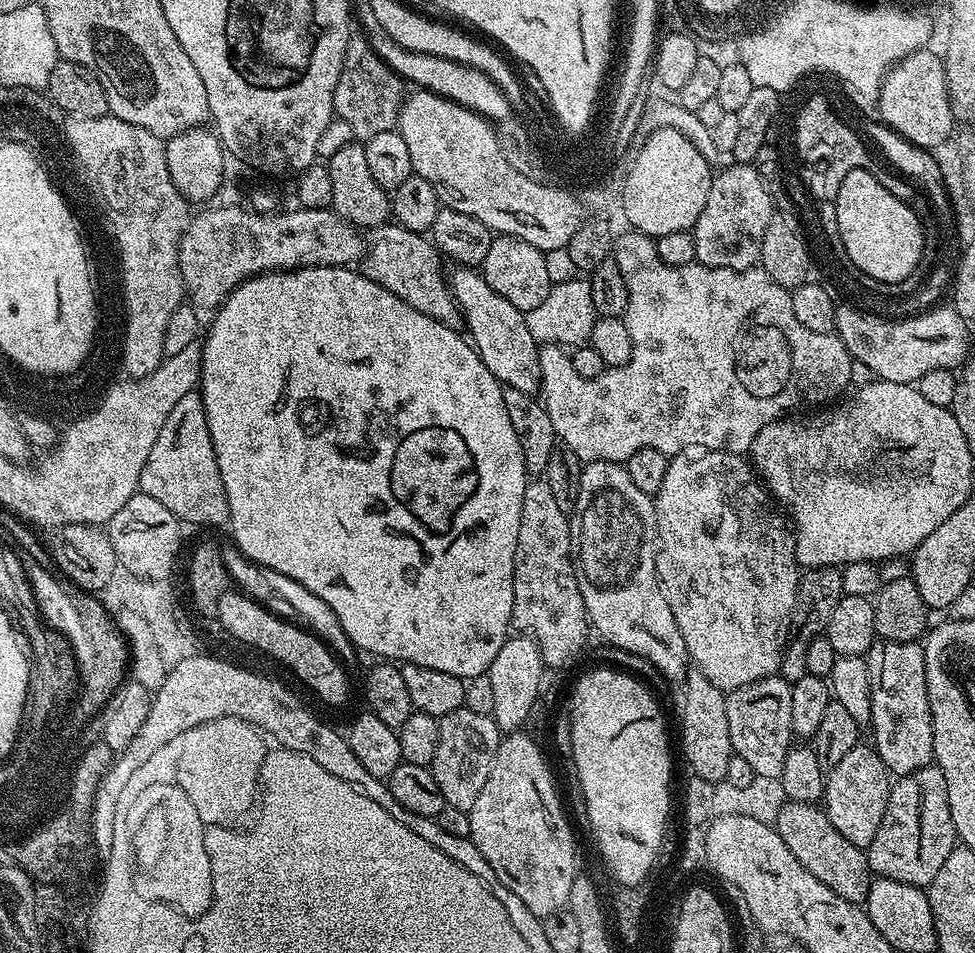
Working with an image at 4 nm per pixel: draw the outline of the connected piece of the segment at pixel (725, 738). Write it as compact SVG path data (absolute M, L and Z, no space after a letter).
M698 670L689 671L683 681L684 717L680 720L680 748L691 771L711 782L726 781L726 770L730 770L730 758L734 755L730 742L730 725L726 723L726 693L714 686Z

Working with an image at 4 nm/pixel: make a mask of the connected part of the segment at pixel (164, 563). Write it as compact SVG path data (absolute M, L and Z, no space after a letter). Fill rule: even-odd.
M137 494L110 518L106 531L110 542L119 548L123 561L119 567L139 576L142 579L169 579L176 568L176 559L180 556L180 528L181 521L177 520L162 502L154 498Z

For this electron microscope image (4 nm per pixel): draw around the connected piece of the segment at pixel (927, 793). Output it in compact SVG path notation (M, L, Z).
M929 766L899 777L889 787L882 826L878 826L878 834L874 834L866 851L869 869L877 877L927 889L928 884L934 882L934 874L942 870L946 858L950 858L957 847L958 837L950 814L946 778L940 768Z

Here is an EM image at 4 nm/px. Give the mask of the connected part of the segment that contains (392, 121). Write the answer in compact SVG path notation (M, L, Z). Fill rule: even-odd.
M353 31L346 42L338 86L334 86L332 111L339 119L349 123L353 137L363 142L374 134L391 132L400 123L400 106L406 95L405 81L372 49L363 32Z

